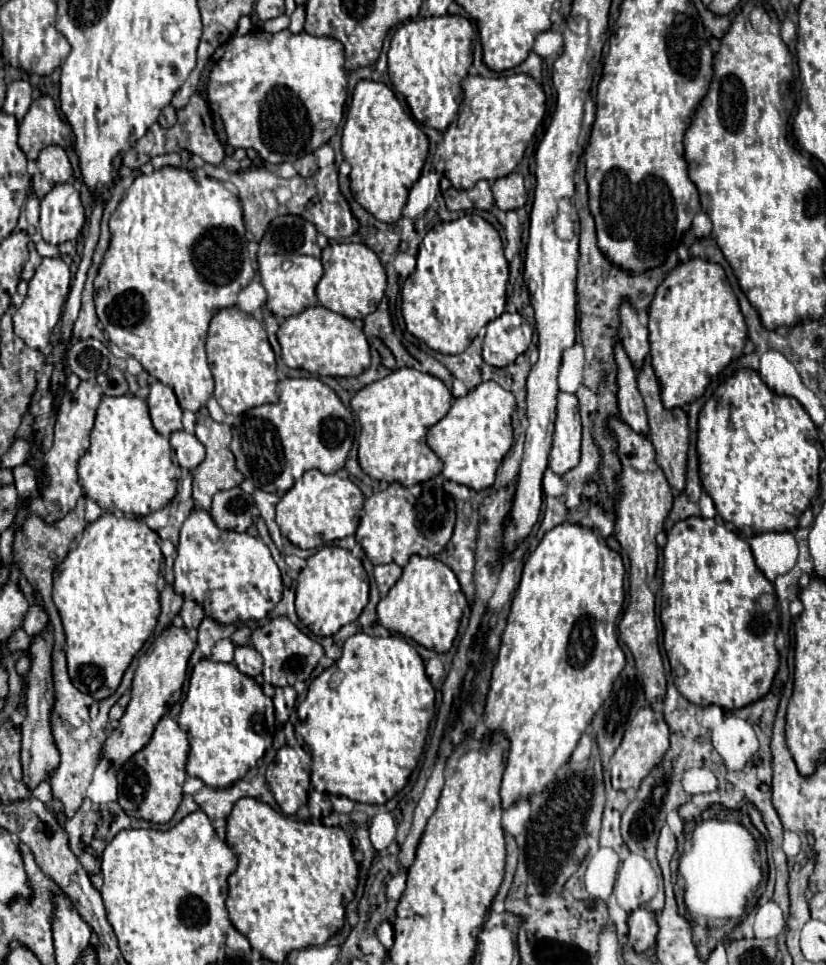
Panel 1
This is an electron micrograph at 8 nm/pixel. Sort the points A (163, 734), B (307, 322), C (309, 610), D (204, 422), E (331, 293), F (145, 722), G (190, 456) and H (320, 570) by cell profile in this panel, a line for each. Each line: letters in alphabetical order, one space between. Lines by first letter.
A
B
C H
D
E
F
G

